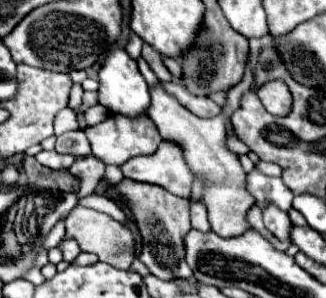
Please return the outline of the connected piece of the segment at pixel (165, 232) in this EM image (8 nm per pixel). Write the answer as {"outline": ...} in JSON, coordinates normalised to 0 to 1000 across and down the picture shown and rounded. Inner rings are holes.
{"outline":[[[377,601],[359,621],[359,648],[408,688],[396,701],[414,728],[414,755],[433,782],[439,829],[426,876],[457,903],[463,923],[494,930],[500,943],[537,943],[537,936],[586,936],[592,909],[580,903],[567,876],[567,782],[580,782],[580,674],[525,654],[488,621],[457,621],[457,614],[420,614]]]}

